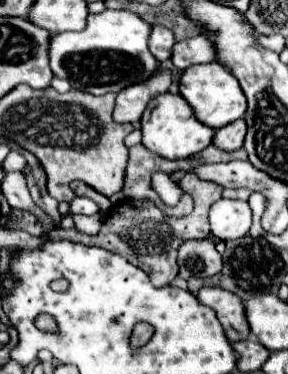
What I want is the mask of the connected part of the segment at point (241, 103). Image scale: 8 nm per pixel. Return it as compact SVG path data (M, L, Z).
M219 62L209 64L193 64L183 70L183 76L179 80L179 94L187 100L187 104L193 108L193 114L199 122L207 124L209 128L221 128L237 118L241 118L247 110L245 94L233 74Z

